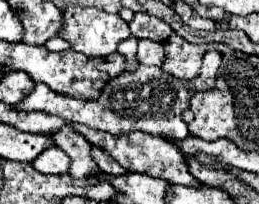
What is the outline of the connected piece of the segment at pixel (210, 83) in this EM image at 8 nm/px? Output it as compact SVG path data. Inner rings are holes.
M206 52L202 56L202 70L196 78L192 80L178 80L158 66L138 66L134 72L122 72L116 78L112 78L100 92L96 100L78 100L70 96L62 96L60 92L50 90L46 84L36 84L34 92L26 96L18 104L20 110L42 110L48 114L62 116L72 122L86 124L94 130L102 130L108 134L128 134L128 132L146 132L146 134L156 134L164 136L170 140L184 140L188 136L186 122L182 120L182 112L188 108L190 96L198 90L210 90L214 88L214 76L220 66L220 52Z

